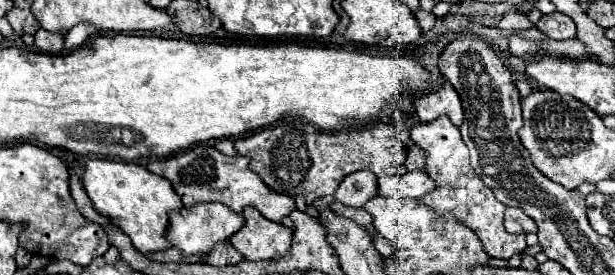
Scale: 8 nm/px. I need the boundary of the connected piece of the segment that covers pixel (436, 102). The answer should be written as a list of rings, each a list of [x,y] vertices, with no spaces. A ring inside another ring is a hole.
[[[443,82],[441,88],[433,92],[423,92],[423,94],[413,94],[411,96],[413,106],[421,122],[431,122],[443,114],[451,118],[455,126],[461,126],[463,122],[463,110],[461,110],[461,100],[455,88],[449,82]]]

